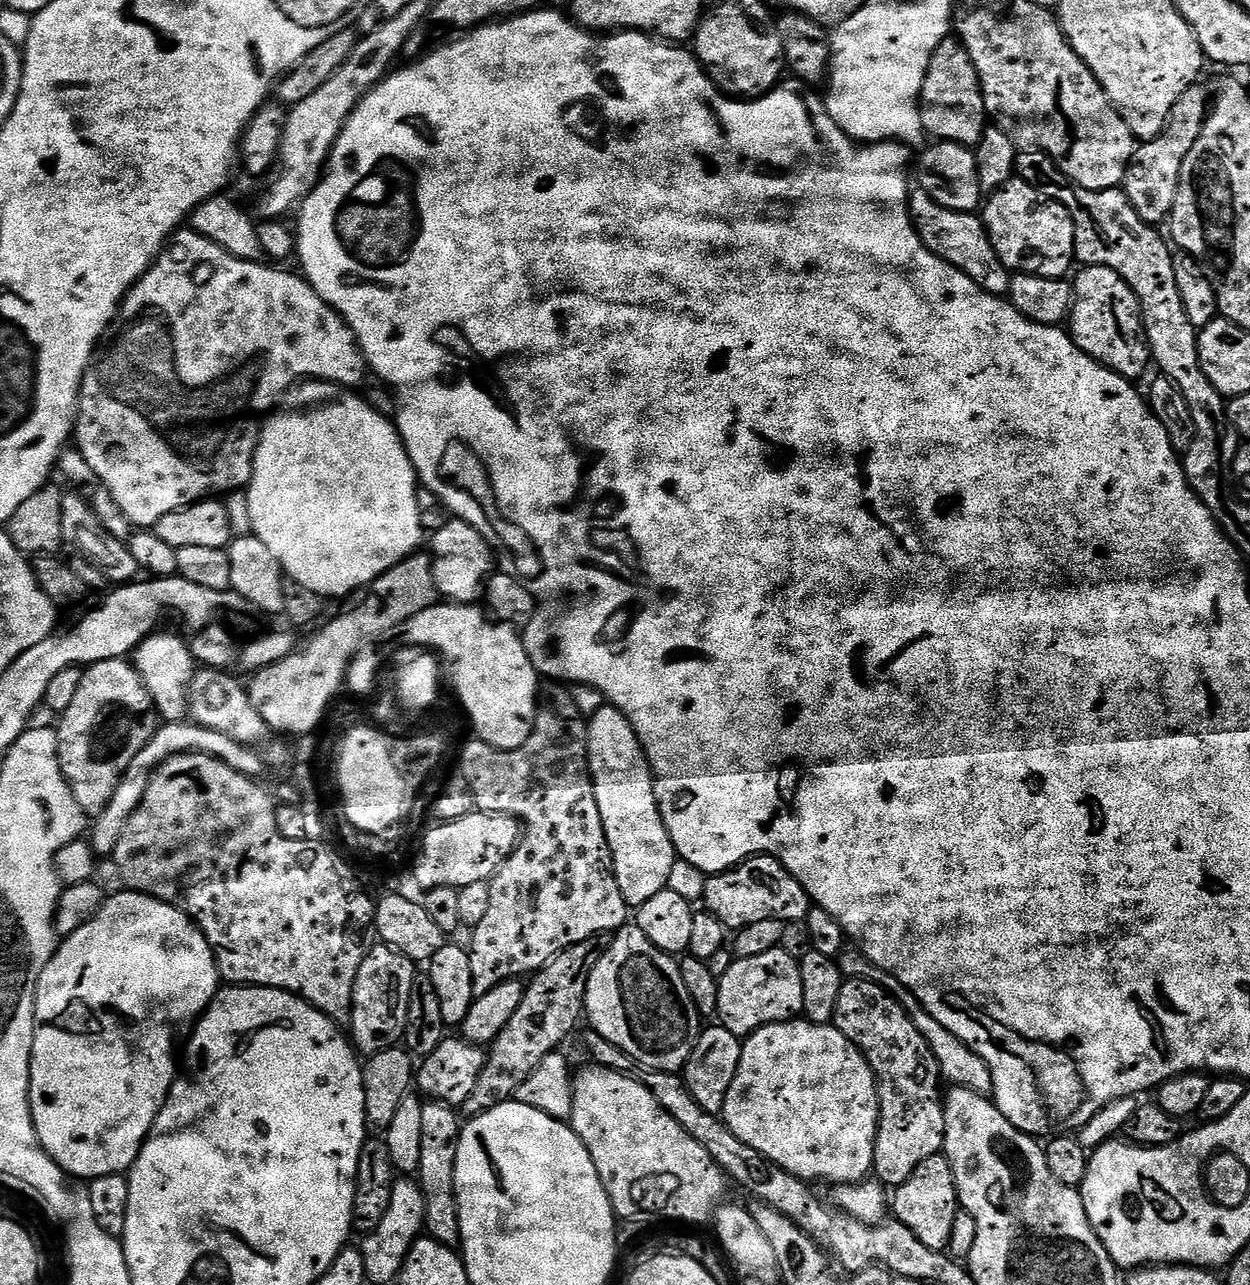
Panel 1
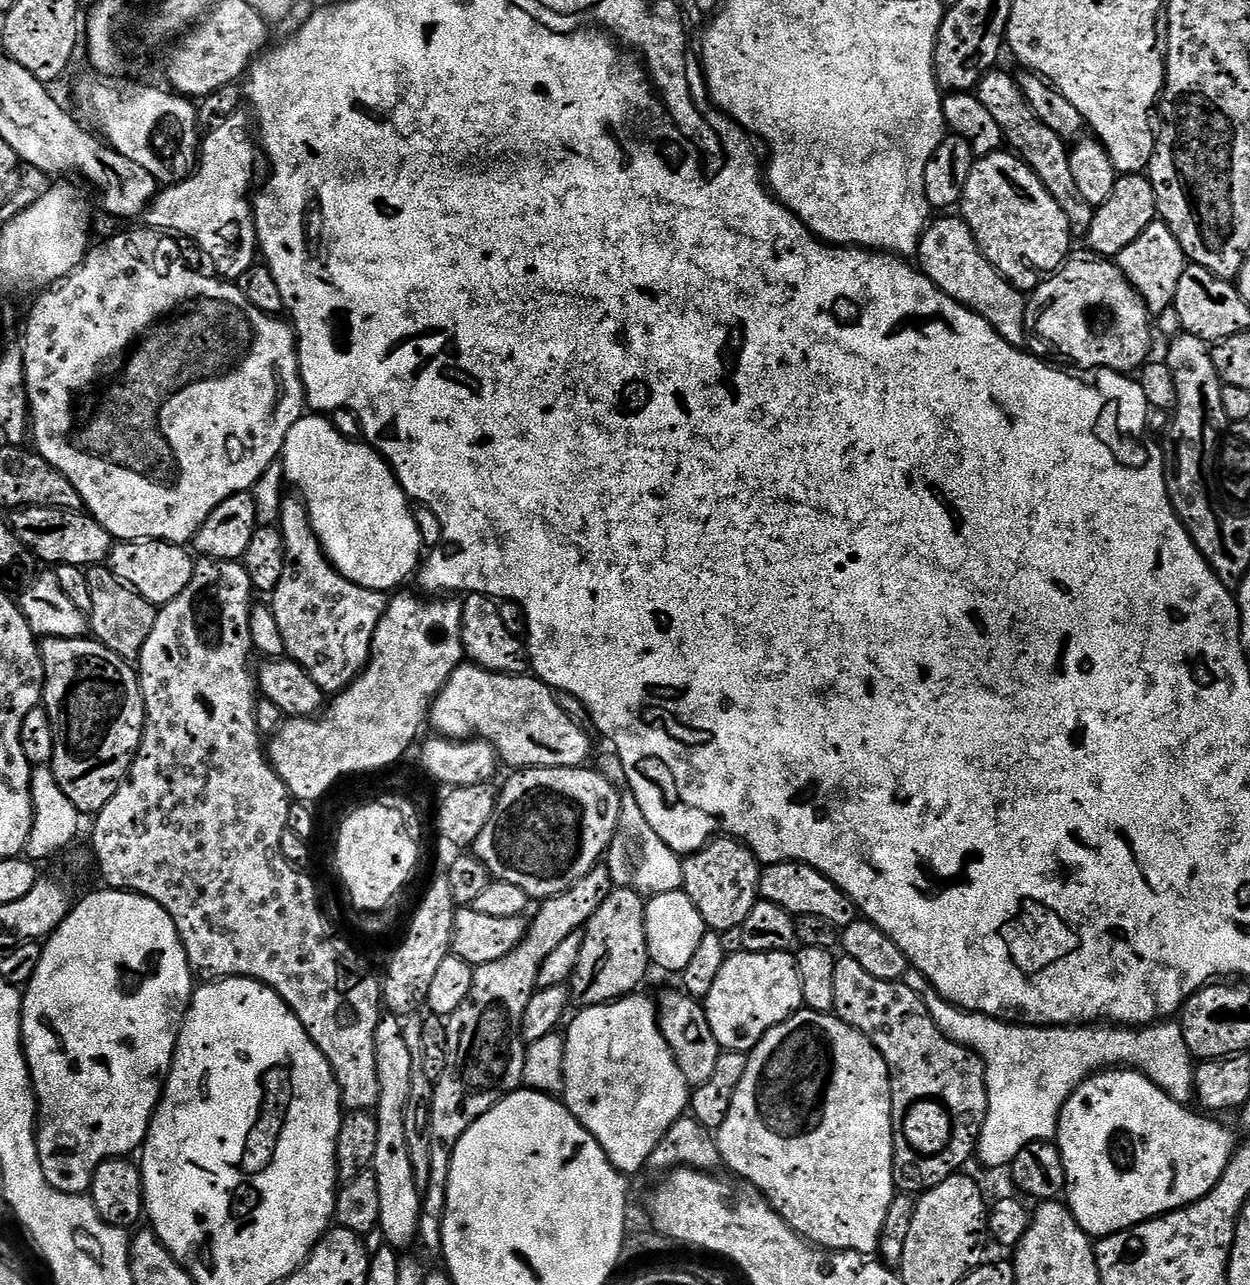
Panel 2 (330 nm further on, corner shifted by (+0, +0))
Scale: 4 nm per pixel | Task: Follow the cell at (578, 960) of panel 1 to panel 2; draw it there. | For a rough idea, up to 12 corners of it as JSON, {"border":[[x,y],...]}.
{"border":[[613,887],[584,925],[577,1009],[648,976],[646,900]]}

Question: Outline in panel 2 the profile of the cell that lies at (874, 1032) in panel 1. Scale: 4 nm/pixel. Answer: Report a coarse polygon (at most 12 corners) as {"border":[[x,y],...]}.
{"border":[[834,966],[832,1012],[882,1054],[892,1173],[923,1194],[973,1159],[984,1064],[902,982]]}

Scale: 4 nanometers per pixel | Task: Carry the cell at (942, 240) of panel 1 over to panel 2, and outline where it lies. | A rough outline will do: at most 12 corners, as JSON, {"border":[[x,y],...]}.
{"border":[[956,214],[920,235],[918,267],[1024,348],[1028,301]]}

